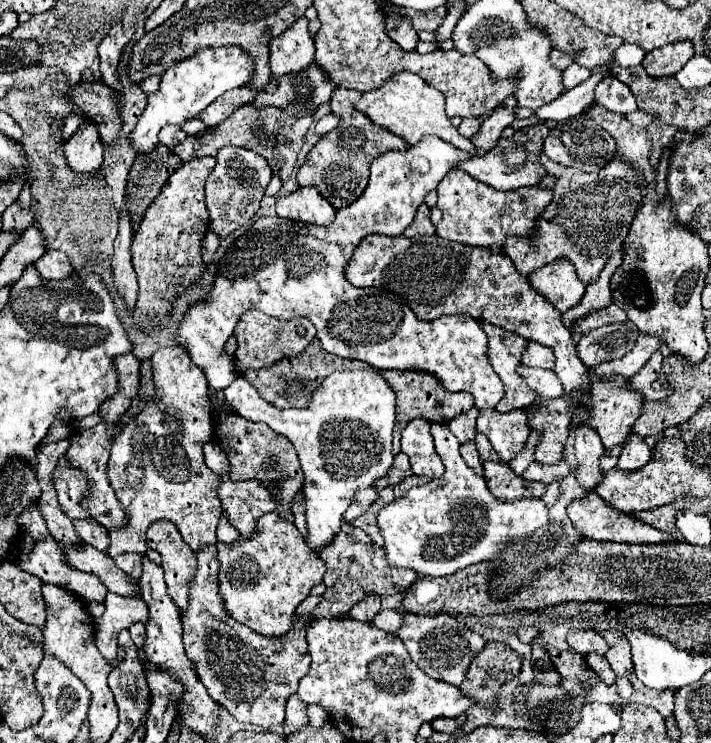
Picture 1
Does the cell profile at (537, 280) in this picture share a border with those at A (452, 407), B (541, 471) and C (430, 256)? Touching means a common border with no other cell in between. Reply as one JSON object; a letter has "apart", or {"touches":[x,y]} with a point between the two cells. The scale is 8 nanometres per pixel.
{"A":"apart","B":"apart","C":{"touches":[543,296]}}

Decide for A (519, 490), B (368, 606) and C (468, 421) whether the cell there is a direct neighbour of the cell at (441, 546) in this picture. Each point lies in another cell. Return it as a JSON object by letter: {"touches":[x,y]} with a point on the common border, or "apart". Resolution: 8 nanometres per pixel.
{"A":{"touches":[505,499]},"B":"apart","C":{"touches":[453,434]}}

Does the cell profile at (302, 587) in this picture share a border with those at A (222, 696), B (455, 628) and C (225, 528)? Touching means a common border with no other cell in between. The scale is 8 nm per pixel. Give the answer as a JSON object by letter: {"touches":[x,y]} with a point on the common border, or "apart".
{"A":{"touches":[231,616]},"B":"apart","C":{"touches":[224,542]}}

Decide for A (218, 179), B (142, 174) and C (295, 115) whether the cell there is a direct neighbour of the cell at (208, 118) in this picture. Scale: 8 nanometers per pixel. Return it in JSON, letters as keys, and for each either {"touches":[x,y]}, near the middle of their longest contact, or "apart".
{"A":"apart","B":"apart","C":{"touches":[231,114]}}

